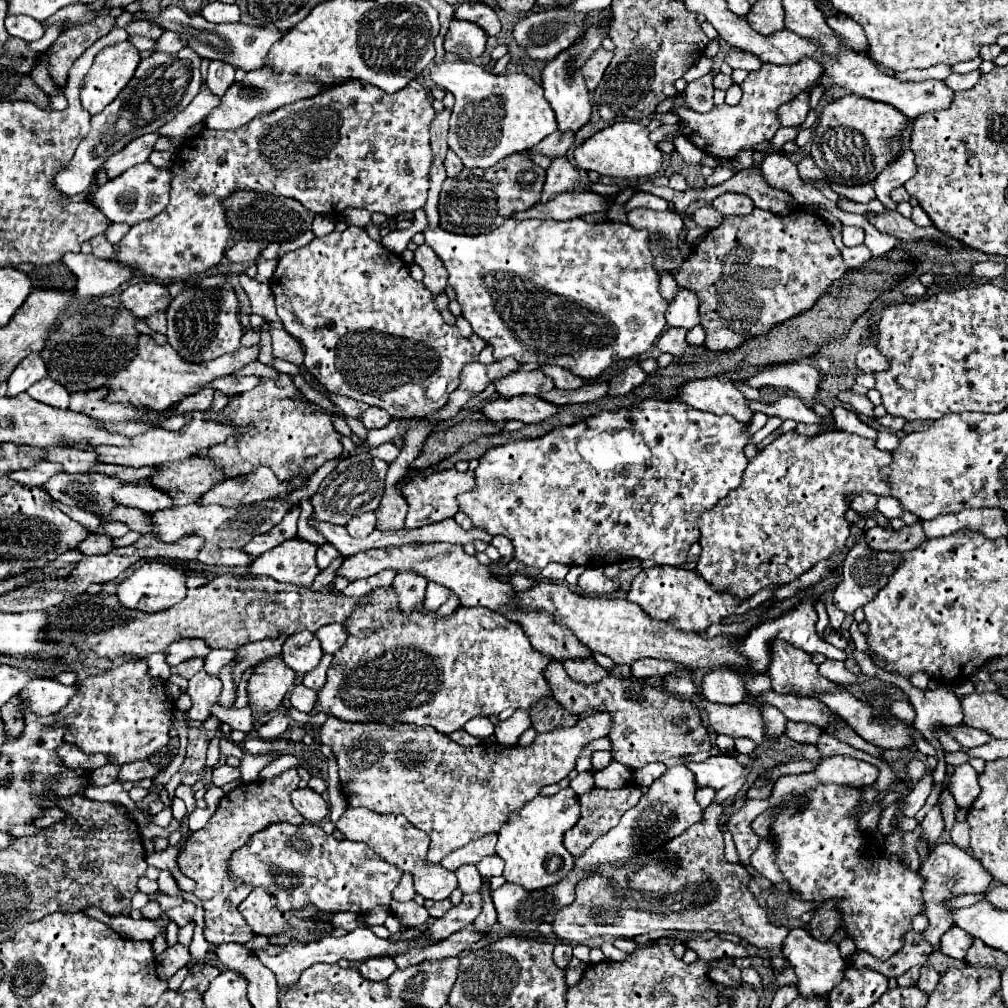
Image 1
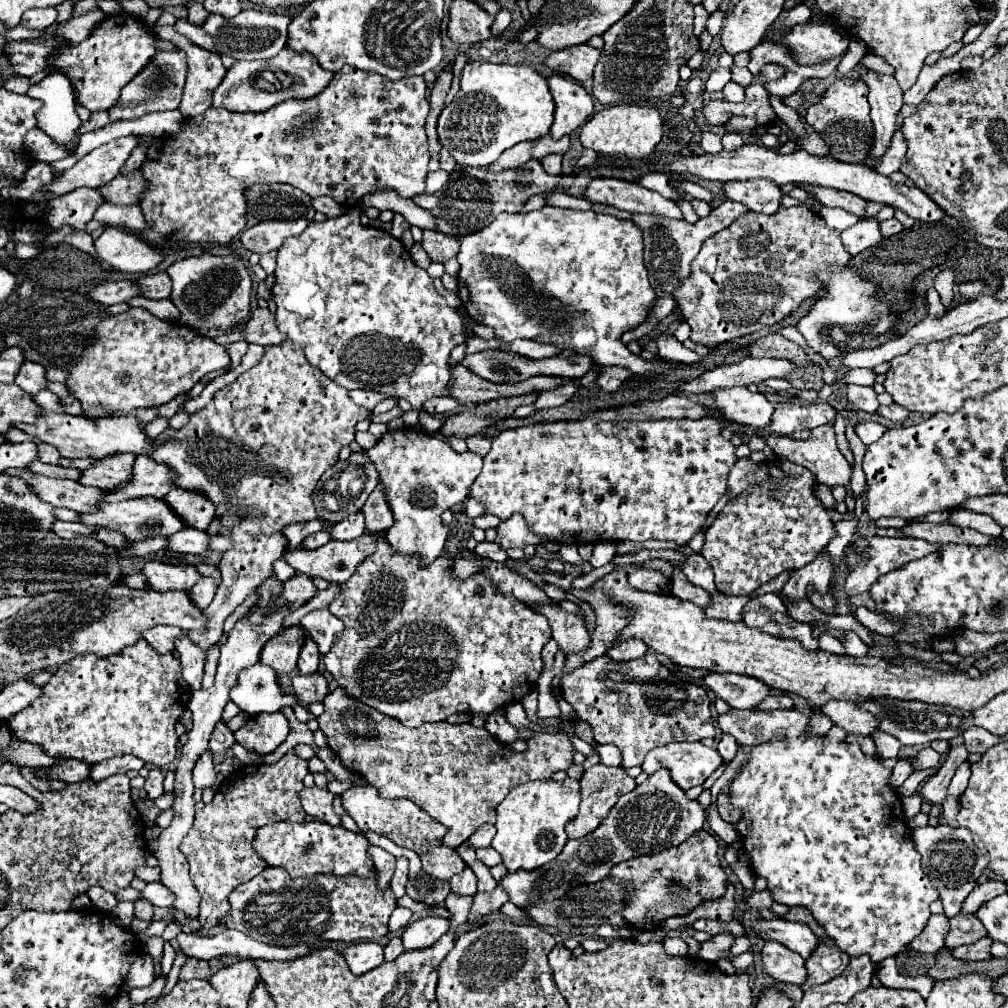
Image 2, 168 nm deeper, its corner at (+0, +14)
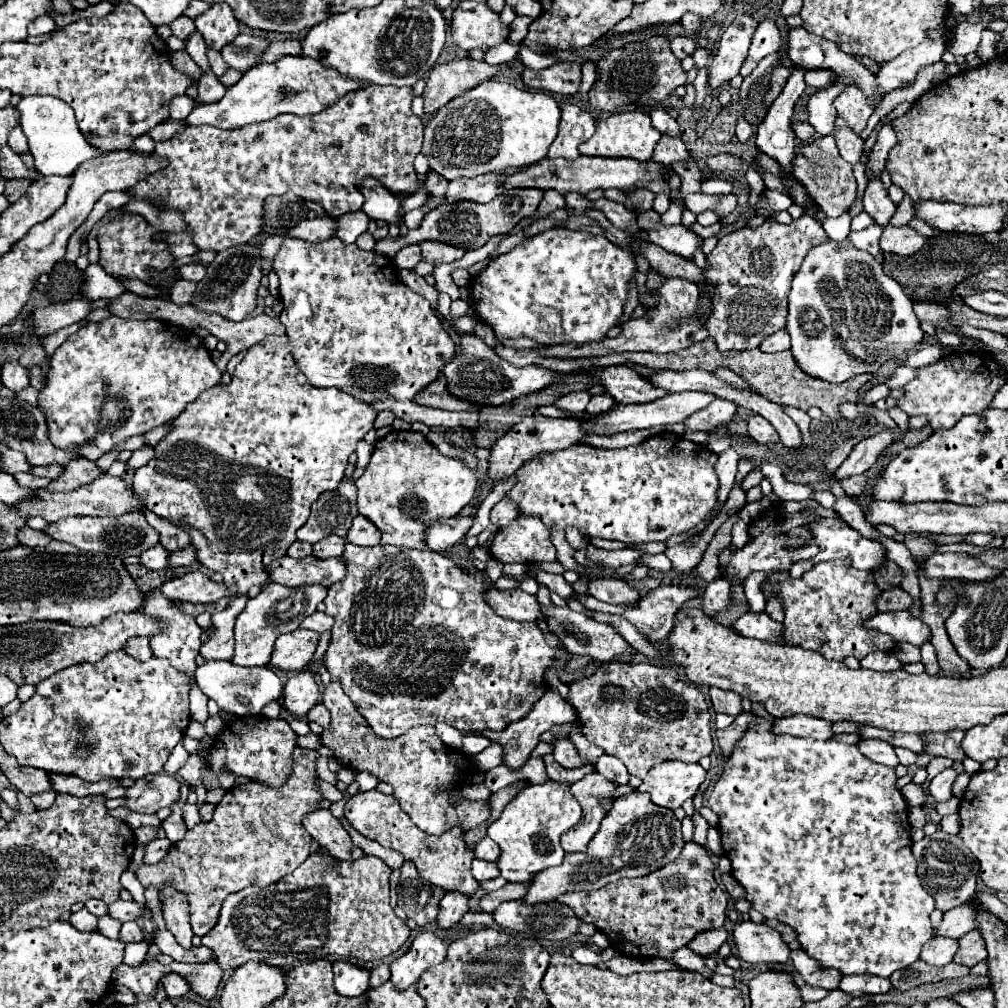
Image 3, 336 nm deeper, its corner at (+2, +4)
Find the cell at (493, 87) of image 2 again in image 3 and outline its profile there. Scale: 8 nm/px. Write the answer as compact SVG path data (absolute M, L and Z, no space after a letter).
M486 80L480 86L468 90L466 94L450 100L432 116L432 120L424 128L422 154L428 158L430 170L434 170L446 180L454 180L460 176L474 178L482 174L504 172L508 168L524 168L546 158L548 148L556 138L558 122L560 122L560 108L552 98L552 94L520 90L506 82Z

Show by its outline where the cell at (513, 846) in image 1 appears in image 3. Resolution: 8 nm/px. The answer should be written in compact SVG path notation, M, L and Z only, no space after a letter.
M548 780L544 784L528 784L504 808L502 816L490 824L488 836L502 850L498 868L508 882L530 882L534 874L558 866L564 860L560 836L580 820L580 804L570 794L570 784Z

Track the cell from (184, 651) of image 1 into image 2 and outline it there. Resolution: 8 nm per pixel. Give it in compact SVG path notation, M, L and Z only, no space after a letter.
M156 626L156 628L150 628L144 632L144 640L154 648L158 650L160 654L168 654L174 650L174 640L180 638L180 634L186 634L178 628L172 628L172 626Z

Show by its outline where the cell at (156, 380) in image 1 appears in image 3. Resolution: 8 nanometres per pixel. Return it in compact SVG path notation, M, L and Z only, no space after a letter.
M110 316L96 324L82 326L52 354L46 386L38 396L38 406L46 416L50 442L56 448L70 450L74 458L96 462L130 436L146 434L156 426L176 420L186 404L194 402L204 390L220 384L222 378L210 352L200 342L194 344L190 338L198 336L192 330L162 324L160 320L124 320Z

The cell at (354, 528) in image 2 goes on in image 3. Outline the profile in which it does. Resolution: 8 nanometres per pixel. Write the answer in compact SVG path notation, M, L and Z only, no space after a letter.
M336 534L312 544L312 556L320 558L320 560L326 560L326 558L338 558L344 550L344 542L346 538L340 538Z

